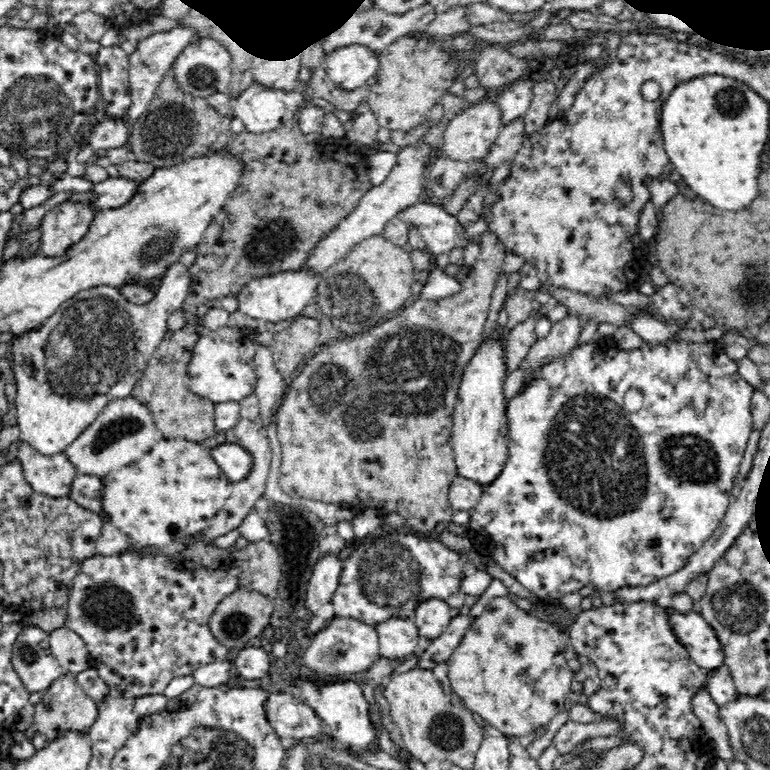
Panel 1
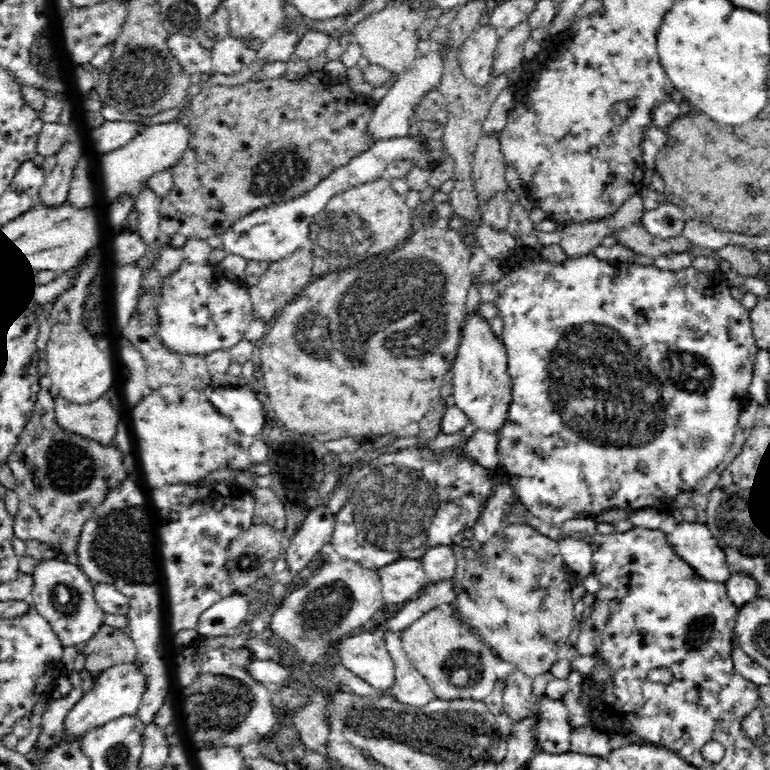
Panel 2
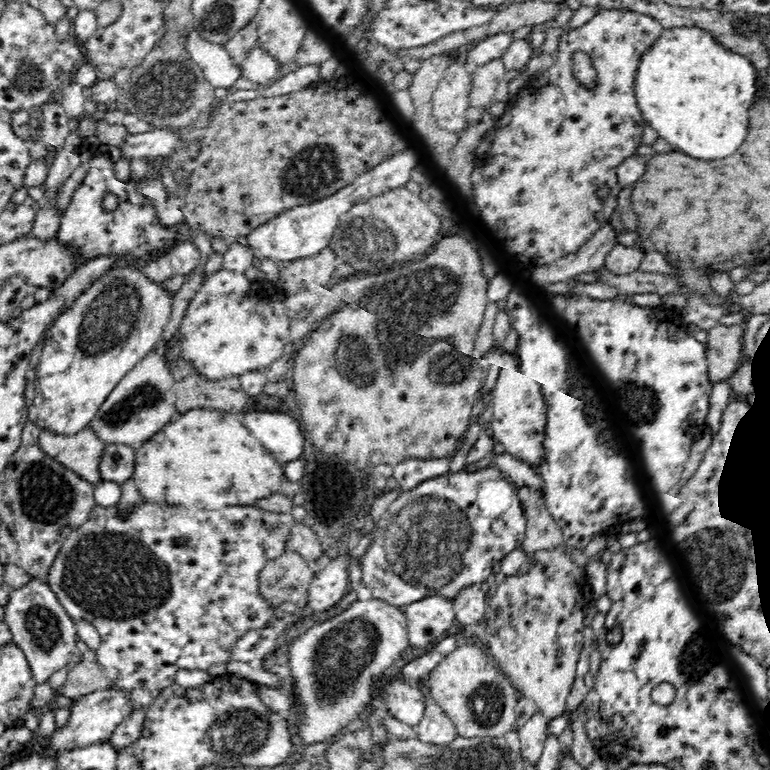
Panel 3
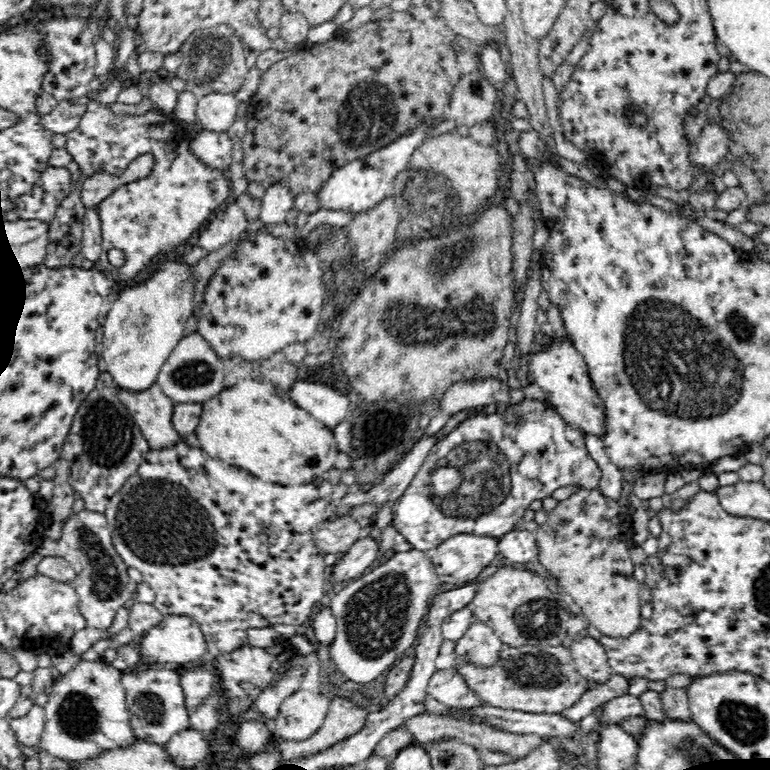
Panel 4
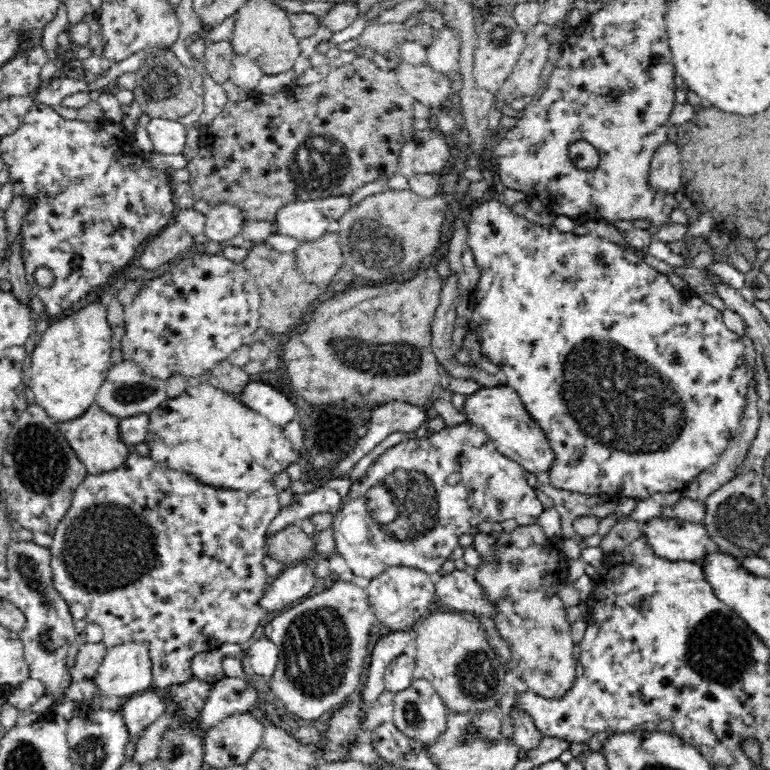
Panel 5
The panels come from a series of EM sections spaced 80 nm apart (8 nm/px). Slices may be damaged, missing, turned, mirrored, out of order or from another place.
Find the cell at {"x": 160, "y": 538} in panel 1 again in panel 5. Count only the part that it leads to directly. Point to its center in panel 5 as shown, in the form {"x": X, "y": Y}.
{"x": 204, "y": 433}

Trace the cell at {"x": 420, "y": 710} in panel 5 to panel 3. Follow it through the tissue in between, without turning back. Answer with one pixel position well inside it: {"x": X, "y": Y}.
{"x": 436, "y": 728}

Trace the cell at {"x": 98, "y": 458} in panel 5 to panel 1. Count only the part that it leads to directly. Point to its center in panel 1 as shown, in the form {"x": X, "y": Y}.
{"x": 54, "y": 475}

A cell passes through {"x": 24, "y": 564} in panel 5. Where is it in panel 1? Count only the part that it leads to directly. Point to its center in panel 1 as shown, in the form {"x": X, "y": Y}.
{"x": 33, "y": 662}

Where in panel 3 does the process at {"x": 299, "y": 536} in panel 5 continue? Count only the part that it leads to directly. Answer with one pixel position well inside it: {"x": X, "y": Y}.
{"x": 286, "y": 579}

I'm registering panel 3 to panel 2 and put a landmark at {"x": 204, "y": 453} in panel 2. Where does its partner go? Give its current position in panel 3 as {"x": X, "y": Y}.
{"x": 232, "y": 479}

